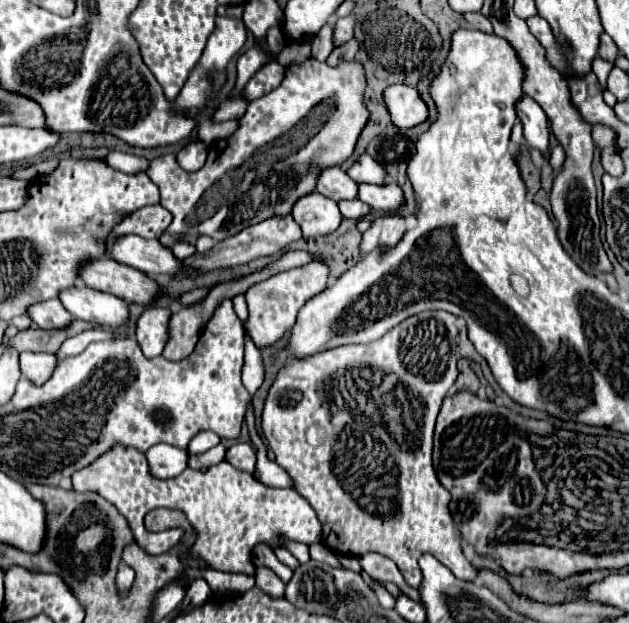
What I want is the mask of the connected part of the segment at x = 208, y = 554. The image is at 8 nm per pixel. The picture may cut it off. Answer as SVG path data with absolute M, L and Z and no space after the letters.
M118 447L106 453L106 457L90 463L86 469L74 473L72 483L76 491L96 491L116 505L118 511L128 519L136 543L150 555L166 553L180 541L184 531L172 527L162 533L150 533L144 527L144 515L158 507L182 511L190 525L198 531L198 541L190 553L200 555L204 561L208 561L210 569L218 571L254 575L250 551L258 543L278 545L276 535L280 533L300 543L316 543L322 537L322 525L302 495L298 495L294 489L268 487L250 473L232 467L228 461L200 471L186 469L174 479L158 479L150 473L144 453Z

